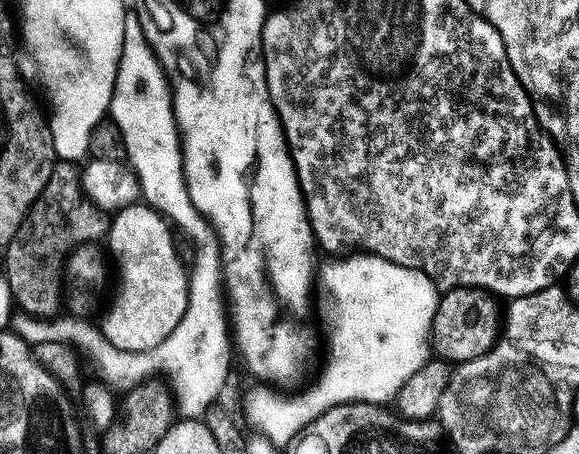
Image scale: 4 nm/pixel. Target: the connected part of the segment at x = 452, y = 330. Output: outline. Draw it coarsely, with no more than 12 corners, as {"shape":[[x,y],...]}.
{"shape":[[478,286],[437,299],[431,346],[473,362],[497,342],[503,310]]}

